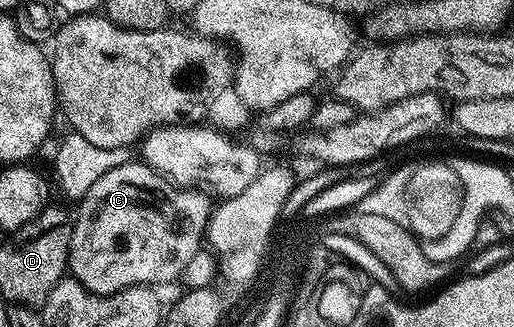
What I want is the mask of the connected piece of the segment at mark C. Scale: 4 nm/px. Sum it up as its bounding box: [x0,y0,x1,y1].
[68,160,211,294]

